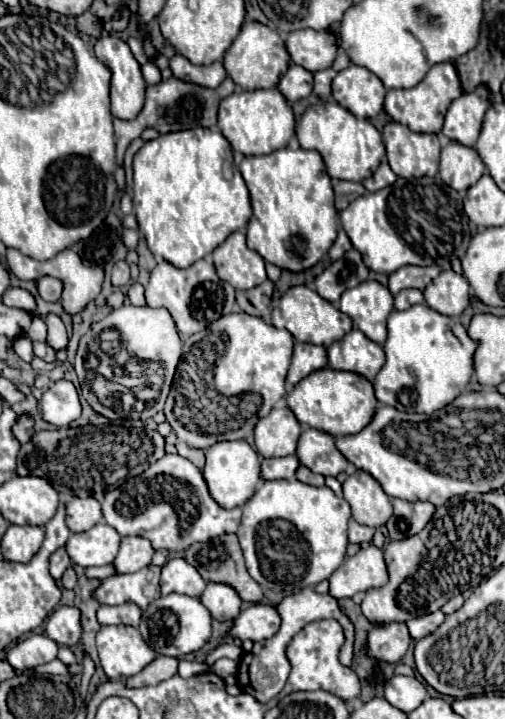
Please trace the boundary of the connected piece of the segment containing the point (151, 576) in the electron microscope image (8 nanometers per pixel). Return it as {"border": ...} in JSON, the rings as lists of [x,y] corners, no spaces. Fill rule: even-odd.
{"border":[[[144,567],[132,575],[112,575],[102,581],[94,597],[104,605],[134,603],[142,611],[160,597],[160,567]]]}

